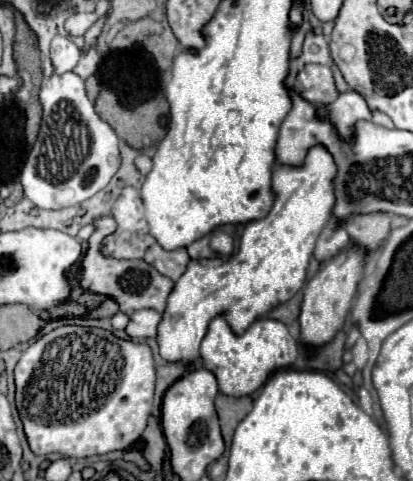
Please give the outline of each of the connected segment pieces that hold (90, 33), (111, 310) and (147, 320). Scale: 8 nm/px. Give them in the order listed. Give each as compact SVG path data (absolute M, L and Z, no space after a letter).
M106 15L102 16L85 34L85 44L84 51L88 51L94 47L95 42L101 30L103 29L104 22L106 20Z
M105 300L97 310L91 312L91 316L93 318L111 318L113 314L117 314L117 310L119 310L119 306L113 300Z
M137 310L129 316L129 324L125 332L129 338L153 338L157 334L157 324L161 320L161 314L157 310Z

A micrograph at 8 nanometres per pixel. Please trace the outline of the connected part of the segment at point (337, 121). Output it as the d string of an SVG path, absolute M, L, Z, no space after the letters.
M349 90L345 94L339 94L339 98L333 104L321 106L317 112L319 112L319 116L329 118L343 138L351 136L353 124L357 120L371 118L371 110L367 108L365 98L357 92L353 92L353 90Z

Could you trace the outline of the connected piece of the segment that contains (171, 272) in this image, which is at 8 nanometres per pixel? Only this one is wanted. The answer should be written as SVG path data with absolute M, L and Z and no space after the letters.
M153 244L147 252L145 252L145 258L143 258L147 264L151 264L157 272L161 272L163 276L171 278L173 282L185 272L187 268L187 262L191 260L187 250L181 248L181 250L173 250L173 252L167 252L163 250L159 244Z

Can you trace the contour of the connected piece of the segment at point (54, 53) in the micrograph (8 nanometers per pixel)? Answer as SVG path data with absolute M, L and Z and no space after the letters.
M55 36L51 42L51 62L55 74L71 72L79 62L79 48L67 36Z

